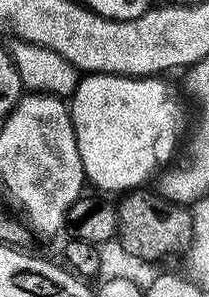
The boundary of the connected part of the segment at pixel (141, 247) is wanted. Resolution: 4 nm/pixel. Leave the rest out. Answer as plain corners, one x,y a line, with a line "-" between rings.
140,188
129,190
117,202
119,228
117,243
127,254
140,258
143,262
155,262
158,258
167,258
170,254
182,255
190,244
192,224
191,211
186,205
171,202
158,192

